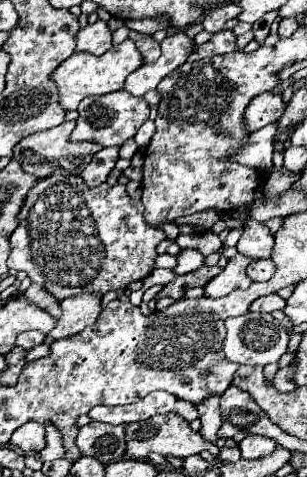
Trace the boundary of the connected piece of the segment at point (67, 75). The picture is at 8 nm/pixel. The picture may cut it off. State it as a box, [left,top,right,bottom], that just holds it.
[51,40,143,110]

